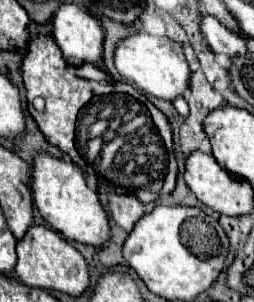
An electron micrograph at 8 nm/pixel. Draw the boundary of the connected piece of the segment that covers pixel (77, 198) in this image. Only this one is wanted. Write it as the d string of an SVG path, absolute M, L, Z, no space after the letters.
M48 154L36 156L32 168L32 194L34 204L38 206L46 224L60 232L66 240L74 240L96 248L102 248L110 240L112 232L108 224L108 214L102 208L96 190L88 188L82 170L74 166L70 160L54 158Z

